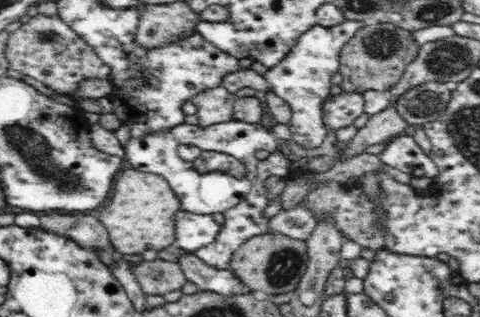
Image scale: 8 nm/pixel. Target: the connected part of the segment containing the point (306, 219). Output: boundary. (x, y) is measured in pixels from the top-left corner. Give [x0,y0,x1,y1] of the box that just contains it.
[269,204,315,240]

